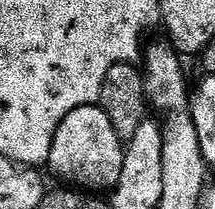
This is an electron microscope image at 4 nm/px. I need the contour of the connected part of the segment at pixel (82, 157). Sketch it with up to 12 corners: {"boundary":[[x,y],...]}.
{"boundary":[[102,106],[73,109],[46,166],[99,193],[122,177],[124,140]]}

